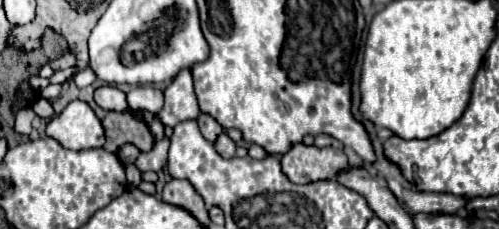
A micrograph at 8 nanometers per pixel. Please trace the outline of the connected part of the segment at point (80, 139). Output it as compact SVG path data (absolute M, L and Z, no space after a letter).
M71 101L47 123L45 133L47 137L59 141L65 149L73 151L95 149L105 143L103 125L85 101Z

